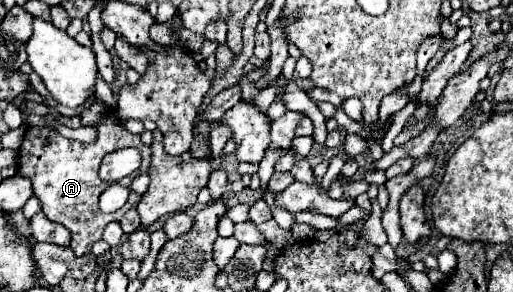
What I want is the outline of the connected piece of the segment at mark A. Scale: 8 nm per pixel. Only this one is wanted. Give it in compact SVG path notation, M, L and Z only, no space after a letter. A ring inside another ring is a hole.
M104 116L96 128L98 128L98 140L96 140L92 146L88 146L88 144L76 142L76 140L66 140L64 136L60 136L60 134L58 134L56 130L52 130L52 128L32 126L32 128L26 130L26 136L24 136L24 140L22 140L22 146L20 146L20 150L18 150L18 174L32 180L34 196L40 200L42 212L44 212L52 222L60 222L62 226L66 226L66 228L70 230L70 234L72 234L70 248L72 248L72 252L74 252L76 256L88 254L90 248L92 248L92 244L98 242L98 240L102 240L102 232L104 232L104 228L106 228L108 222L120 222L122 216L126 214L126 210L138 206L140 194L132 192L132 190L130 190L130 184L132 184L132 180L134 180L138 174L148 172L148 168L150 168L150 158L152 158L150 146L144 146L144 144L140 142L140 136L128 132L118 120L112 120L110 116ZM128 146L134 146L134 148L138 148L138 150L142 152L142 166L140 166L132 176L118 180L120 186L124 186L124 188L130 190L126 204L124 204L120 210L112 212L112 214L104 214L104 212L98 208L98 198L100 198L100 194L102 194L110 184L104 182L104 180L100 180L100 176L98 176L100 162L102 162L102 158L104 158L106 154L110 154L110 152L114 152L114 150L120 150L120 148L128 148Z

